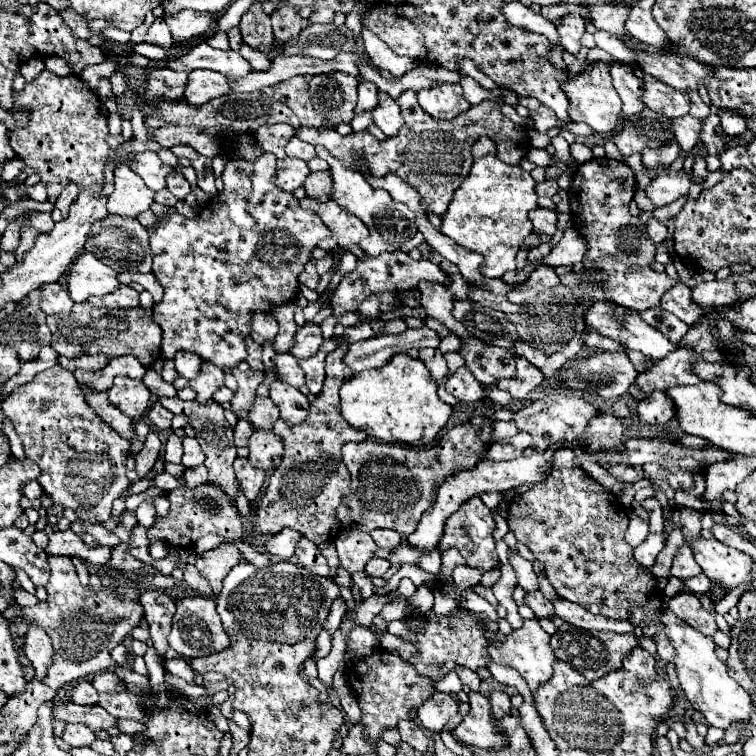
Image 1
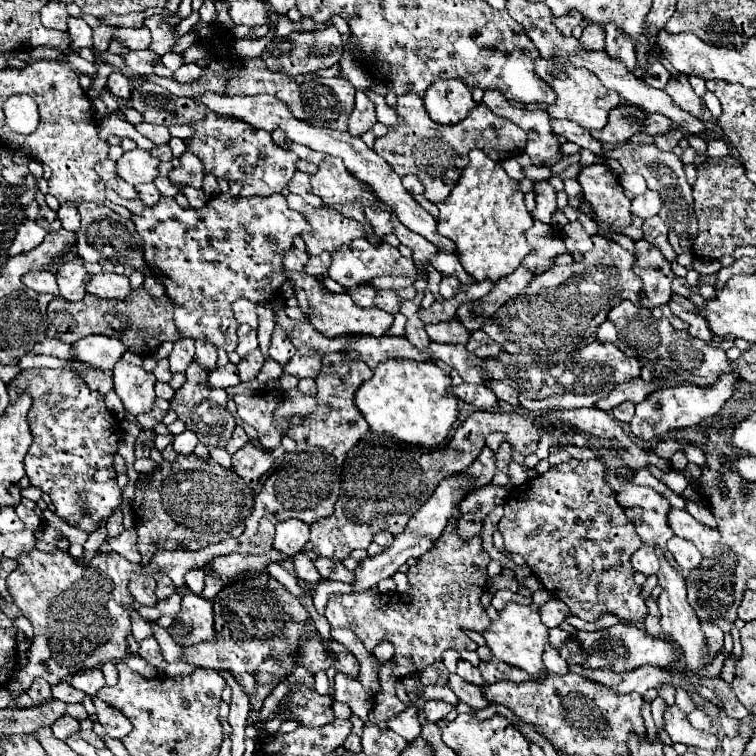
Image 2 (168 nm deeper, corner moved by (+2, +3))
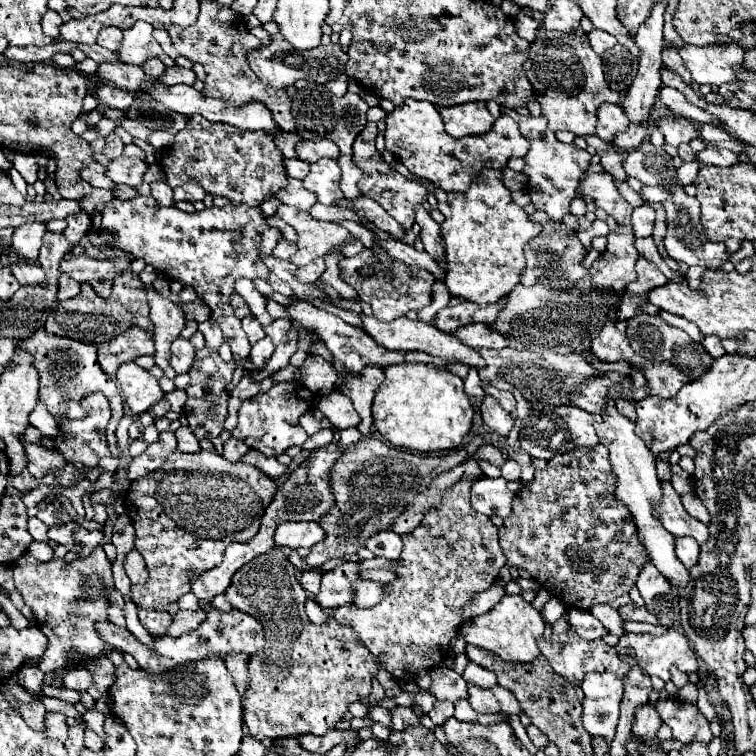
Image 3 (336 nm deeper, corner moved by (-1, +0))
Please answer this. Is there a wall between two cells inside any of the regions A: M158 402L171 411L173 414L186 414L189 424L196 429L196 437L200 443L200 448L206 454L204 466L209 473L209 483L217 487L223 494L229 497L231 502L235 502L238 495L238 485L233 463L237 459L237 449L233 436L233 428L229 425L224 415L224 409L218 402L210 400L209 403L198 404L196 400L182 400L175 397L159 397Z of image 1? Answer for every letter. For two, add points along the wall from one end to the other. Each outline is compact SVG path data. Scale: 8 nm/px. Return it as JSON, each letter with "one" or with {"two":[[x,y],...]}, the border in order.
{"A":"one"}

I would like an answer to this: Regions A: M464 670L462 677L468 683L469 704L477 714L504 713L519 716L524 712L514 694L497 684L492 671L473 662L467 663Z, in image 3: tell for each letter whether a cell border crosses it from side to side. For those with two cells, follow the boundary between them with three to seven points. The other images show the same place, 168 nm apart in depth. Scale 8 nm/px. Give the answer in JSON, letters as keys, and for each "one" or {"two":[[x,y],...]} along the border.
{"A":{"two":[[468,684],[471,683],[483,688],[489,688],[497,684]]}}

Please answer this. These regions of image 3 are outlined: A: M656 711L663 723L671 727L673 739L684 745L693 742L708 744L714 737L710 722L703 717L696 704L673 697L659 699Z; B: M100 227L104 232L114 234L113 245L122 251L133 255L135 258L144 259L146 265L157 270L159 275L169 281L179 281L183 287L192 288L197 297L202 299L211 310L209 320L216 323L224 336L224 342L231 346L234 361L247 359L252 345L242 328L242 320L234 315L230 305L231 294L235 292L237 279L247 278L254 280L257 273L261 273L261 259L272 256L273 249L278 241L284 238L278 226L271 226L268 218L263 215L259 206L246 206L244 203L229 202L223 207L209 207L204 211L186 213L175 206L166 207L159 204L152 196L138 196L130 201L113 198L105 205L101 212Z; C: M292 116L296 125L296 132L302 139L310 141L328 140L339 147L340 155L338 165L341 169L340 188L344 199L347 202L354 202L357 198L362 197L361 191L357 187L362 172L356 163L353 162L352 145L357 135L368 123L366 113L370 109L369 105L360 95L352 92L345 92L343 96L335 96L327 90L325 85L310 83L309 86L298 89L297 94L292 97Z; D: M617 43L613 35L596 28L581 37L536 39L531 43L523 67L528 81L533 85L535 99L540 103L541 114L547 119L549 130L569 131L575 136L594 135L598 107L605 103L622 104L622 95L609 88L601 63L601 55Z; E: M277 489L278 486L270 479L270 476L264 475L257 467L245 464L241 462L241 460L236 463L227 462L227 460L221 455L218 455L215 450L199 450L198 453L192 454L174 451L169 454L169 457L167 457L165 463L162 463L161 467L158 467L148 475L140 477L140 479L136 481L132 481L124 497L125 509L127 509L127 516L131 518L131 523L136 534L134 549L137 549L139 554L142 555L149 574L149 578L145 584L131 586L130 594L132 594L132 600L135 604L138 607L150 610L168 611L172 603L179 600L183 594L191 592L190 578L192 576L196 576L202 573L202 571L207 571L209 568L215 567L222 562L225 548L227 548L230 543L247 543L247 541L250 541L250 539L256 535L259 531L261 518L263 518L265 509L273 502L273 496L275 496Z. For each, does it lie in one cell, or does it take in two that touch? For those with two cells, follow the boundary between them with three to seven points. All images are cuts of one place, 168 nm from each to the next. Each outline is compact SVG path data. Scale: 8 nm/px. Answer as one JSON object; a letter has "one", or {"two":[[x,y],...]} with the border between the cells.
{"A":"one","B":"one","C":"one","D":{"two":[[588,34],[589,45],[600,56]]},"E":"one"}

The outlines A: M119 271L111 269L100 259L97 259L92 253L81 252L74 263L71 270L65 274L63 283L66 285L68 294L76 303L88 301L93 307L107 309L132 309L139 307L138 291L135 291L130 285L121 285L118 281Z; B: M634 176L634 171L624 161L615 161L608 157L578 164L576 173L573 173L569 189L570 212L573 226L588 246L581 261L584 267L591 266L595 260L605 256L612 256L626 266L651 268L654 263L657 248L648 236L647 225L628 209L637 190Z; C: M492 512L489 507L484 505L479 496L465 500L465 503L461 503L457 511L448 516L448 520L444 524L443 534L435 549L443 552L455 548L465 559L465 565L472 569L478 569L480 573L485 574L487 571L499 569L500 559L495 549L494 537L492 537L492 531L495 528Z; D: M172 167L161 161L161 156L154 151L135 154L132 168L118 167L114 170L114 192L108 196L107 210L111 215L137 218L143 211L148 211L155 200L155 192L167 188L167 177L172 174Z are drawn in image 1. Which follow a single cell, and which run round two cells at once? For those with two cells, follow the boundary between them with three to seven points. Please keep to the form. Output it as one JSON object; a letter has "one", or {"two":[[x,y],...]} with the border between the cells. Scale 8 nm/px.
{"A":{"two":[[121,285],[111,292],[102,295],[91,295],[87,300]]},"B":"one","C":"one","D":{"two":[[130,168],[143,180],[154,192]]}}

